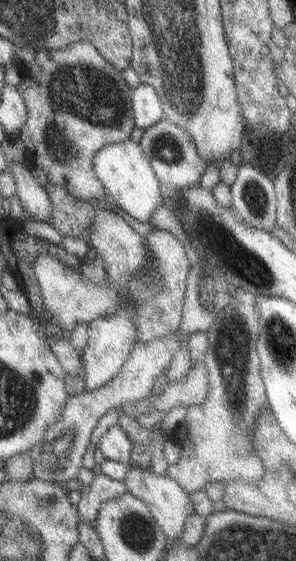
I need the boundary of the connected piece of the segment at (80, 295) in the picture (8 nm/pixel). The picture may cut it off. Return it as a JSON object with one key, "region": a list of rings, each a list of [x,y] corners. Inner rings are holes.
{"region":[[[45,252],[34,258],[32,273],[42,294],[41,313],[44,320],[52,322],[62,333],[70,332],[78,323],[88,323],[98,317],[110,317],[109,315],[118,308],[120,298],[116,286],[110,282],[108,276],[106,277],[109,288],[105,289],[104,286],[91,283],[78,269],[75,271],[74,267],[65,266],[62,260],[58,261]]]}

